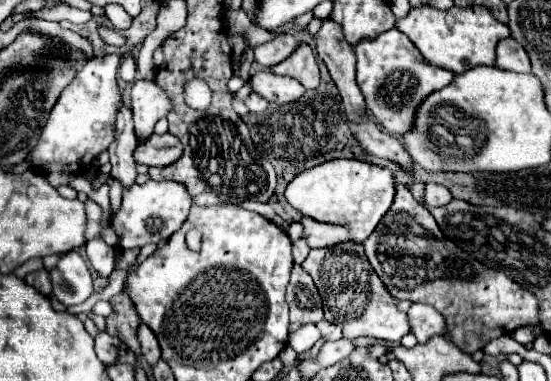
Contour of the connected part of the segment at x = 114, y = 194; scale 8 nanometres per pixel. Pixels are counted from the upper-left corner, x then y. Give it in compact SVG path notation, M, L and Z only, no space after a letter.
M112 181L112 185L110 185L110 203L112 203L112 211L118 211L120 209L120 199L122 199L122 185L120 185L120 181Z

